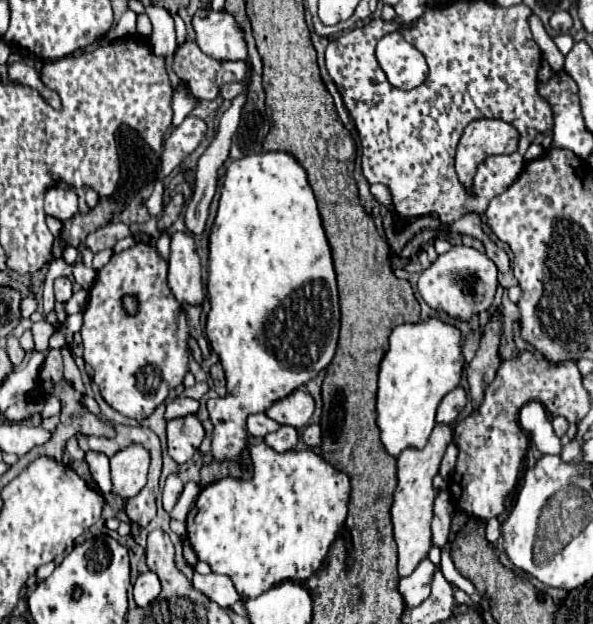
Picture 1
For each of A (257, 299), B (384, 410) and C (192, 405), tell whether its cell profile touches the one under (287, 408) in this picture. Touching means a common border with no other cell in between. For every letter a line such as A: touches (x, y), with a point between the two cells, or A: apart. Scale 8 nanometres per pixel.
A: touches (283, 397)
B: apart
C: apart

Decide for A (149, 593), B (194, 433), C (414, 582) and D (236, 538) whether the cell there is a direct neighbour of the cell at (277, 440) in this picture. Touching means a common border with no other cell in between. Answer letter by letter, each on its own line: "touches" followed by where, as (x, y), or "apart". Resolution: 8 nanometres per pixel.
A: apart
B: apart
C: apart
D: touches (275, 450)

